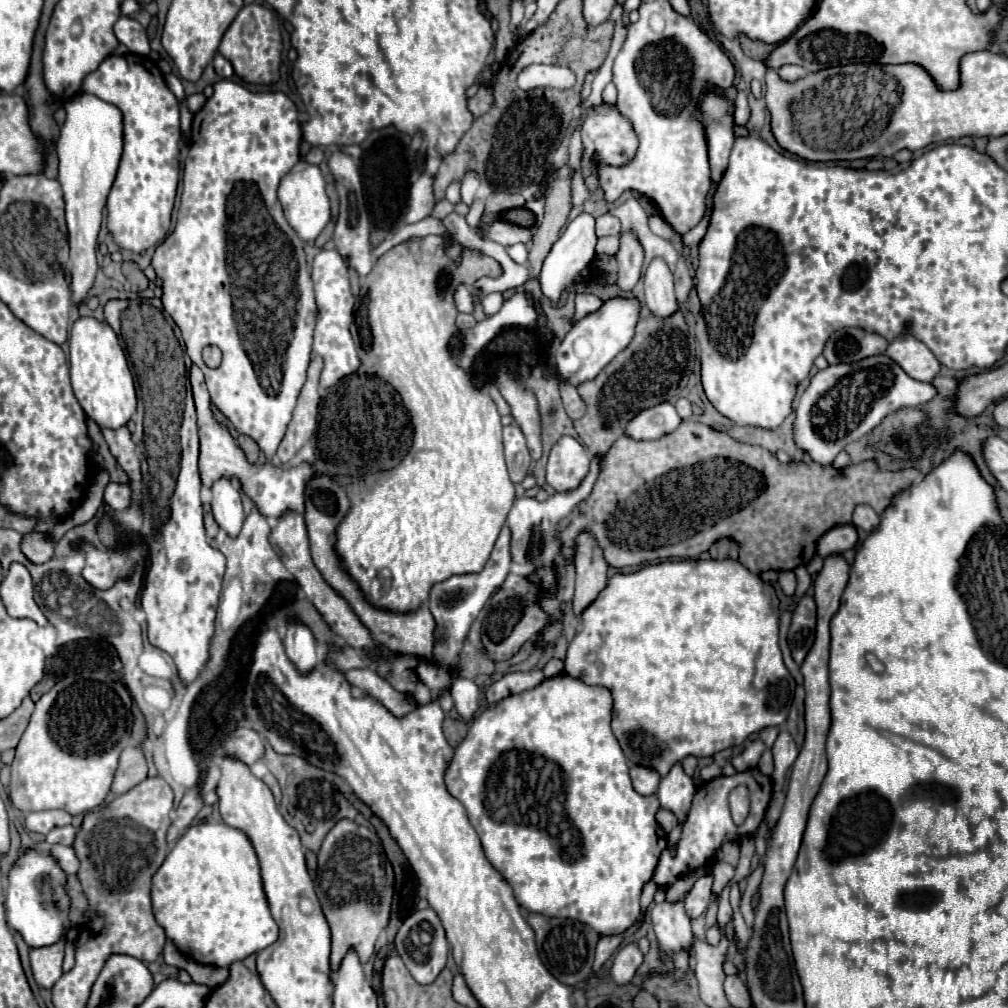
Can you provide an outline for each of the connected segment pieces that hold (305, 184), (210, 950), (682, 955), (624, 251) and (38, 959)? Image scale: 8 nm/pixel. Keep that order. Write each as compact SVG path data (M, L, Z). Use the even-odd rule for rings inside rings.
M299 160L283 178L279 184L279 202L283 204L283 212L291 228L299 234L301 240L313 242L321 230L327 226L331 214L329 214L329 198L325 194L325 178L319 170L319 166Z
M203 822L191 826L177 840L165 862L153 876L151 900L155 920L163 926L167 938L177 946L183 956L199 964L231 966L231 962L243 960L249 954L267 948L279 938L277 922L271 918L269 904L263 892L255 850L241 830L231 828L223 822Z
M681 951L678 953L673 960L675 979L682 978L684 972L689 968L689 953Z
M633 230L621 234L621 246L615 258L619 264L617 286L621 290L631 290L641 278L641 266L643 266L643 246L639 244L637 234Z
M65 938L51 946L41 946L41 948L31 948L29 958L31 958L31 968L33 976L39 986L51 988L63 974L61 964L63 964L63 950L65 950Z

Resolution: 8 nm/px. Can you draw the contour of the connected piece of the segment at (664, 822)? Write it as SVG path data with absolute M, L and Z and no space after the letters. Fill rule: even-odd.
M660 809L657 812L657 822L659 822L659 826L665 830L665 832L671 832L671 828L677 824L677 820L675 820L675 816L669 812L669 810Z

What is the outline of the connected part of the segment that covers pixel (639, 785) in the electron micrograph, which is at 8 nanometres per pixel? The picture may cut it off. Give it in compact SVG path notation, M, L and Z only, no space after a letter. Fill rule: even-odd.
M633 766L631 768L631 780L633 780L633 788L641 796L651 796L657 792L661 776L655 774L655 770L647 770L643 766Z

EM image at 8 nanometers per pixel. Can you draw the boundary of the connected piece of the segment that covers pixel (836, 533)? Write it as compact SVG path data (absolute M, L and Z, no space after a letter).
M837 526L831 528L823 538L817 542L817 554L821 558L829 558L833 554L841 554L849 548L853 548L857 542L857 532L853 526Z

